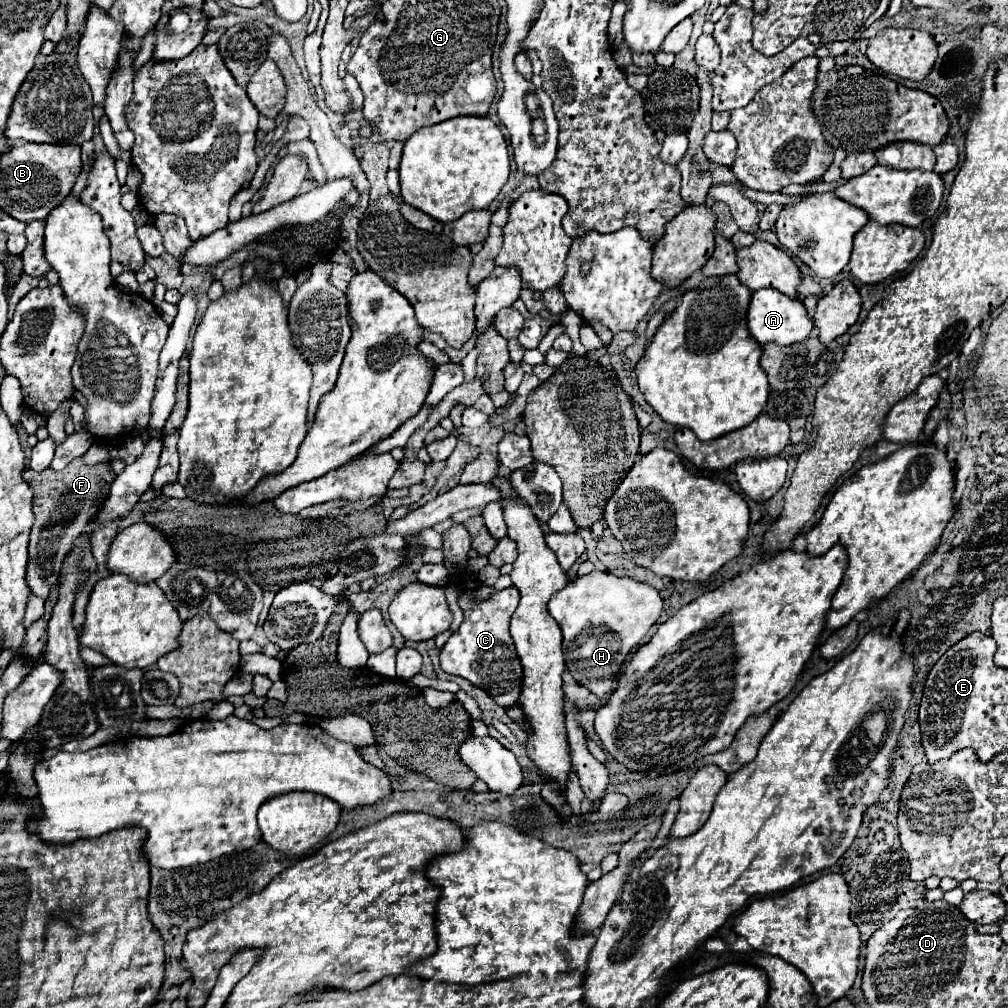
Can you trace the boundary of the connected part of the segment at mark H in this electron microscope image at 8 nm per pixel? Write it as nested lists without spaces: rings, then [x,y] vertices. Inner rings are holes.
[[[592,571],[568,581],[566,587],[550,599],[548,611],[564,635],[562,649],[566,669],[576,683],[586,685],[592,693],[604,697],[616,689],[628,653],[640,643],[664,609],[660,593],[654,587],[638,583],[630,577]]]

